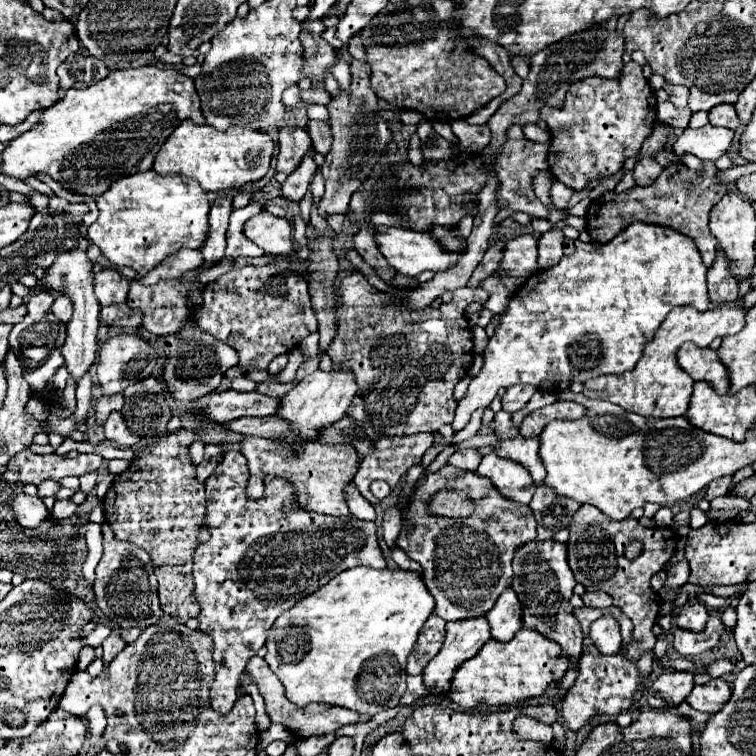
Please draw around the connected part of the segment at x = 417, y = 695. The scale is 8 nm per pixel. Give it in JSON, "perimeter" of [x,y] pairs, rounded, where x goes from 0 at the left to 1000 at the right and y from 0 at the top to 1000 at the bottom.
{"perimeter":[[[540,896],[537,898],[540,903],[537,903],[537,917],[534,917],[534,922],[532,922],[532,935],[534,933],[542,933],[542,930],[548,930],[548,927],[553,927],[553,925],[558,925],[558,922],[563,922],[566,917],[563,917],[563,911],[561,911],[561,906],[558,906],[558,898],[556,896]]]}

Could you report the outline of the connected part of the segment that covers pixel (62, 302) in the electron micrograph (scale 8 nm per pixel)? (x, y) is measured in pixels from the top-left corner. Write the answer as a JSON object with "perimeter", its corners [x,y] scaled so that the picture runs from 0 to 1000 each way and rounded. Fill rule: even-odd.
{"perimeter":[[[74,390],[71,401],[69,401],[69,414],[71,414],[82,427],[90,427],[93,419],[95,419],[95,398],[93,398],[93,393]]]}

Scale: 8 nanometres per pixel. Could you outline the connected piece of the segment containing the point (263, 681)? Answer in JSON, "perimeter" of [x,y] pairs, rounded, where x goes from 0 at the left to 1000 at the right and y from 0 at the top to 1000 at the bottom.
{"perimeter":[[[333,869],[328,874],[328,882],[325,882],[325,890],[331,890],[339,901],[341,901],[341,911],[352,927],[352,943],[357,946],[360,956],[373,956],[376,962],[381,962],[389,972],[405,978],[405,975],[423,975],[423,972],[431,972],[431,970],[439,970],[455,959],[463,959],[463,956],[474,956],[476,954],[476,946],[468,943],[468,940],[460,940],[460,938],[452,938],[452,935],[439,935],[439,933],[407,933],[405,938],[392,938],[384,927],[378,927],[378,919],[376,919],[376,911],[373,911],[373,903],[362,896],[362,890],[357,890],[357,882],[352,880],[352,874],[347,869]]]}

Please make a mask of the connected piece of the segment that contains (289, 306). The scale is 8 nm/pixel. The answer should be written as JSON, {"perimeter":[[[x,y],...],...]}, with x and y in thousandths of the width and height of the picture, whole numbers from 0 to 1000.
{"perimeter":[[[357,351],[349,353],[320,353],[312,358],[304,358],[299,364],[291,364],[286,372],[275,374],[267,385],[270,401],[262,406],[262,433],[286,448],[296,451],[299,456],[307,456],[315,470],[323,491],[331,488],[352,488],[354,480],[373,470],[384,467],[402,446],[415,440],[421,435],[421,425],[415,417],[415,409],[410,403],[407,390],[407,369],[402,364],[392,361],[376,361],[376,364],[360,364]]]}

